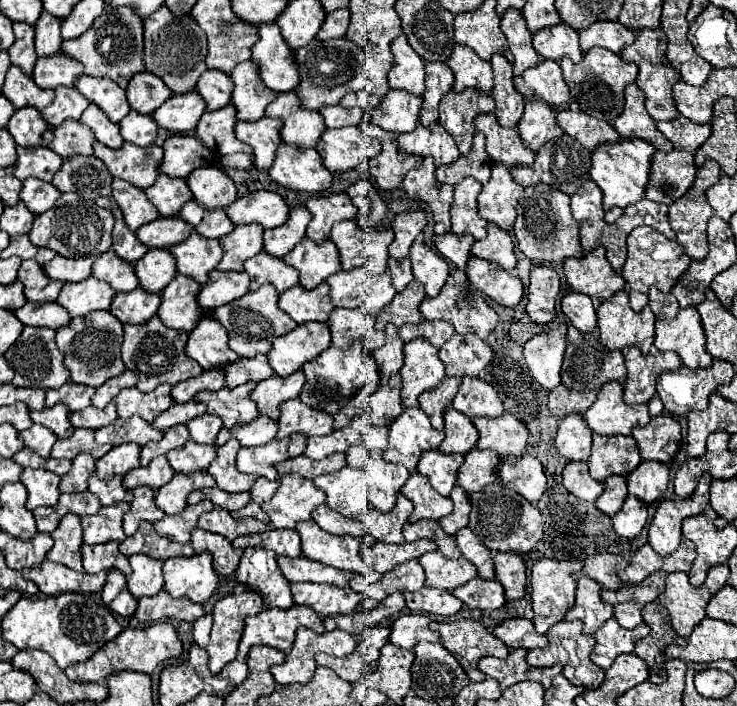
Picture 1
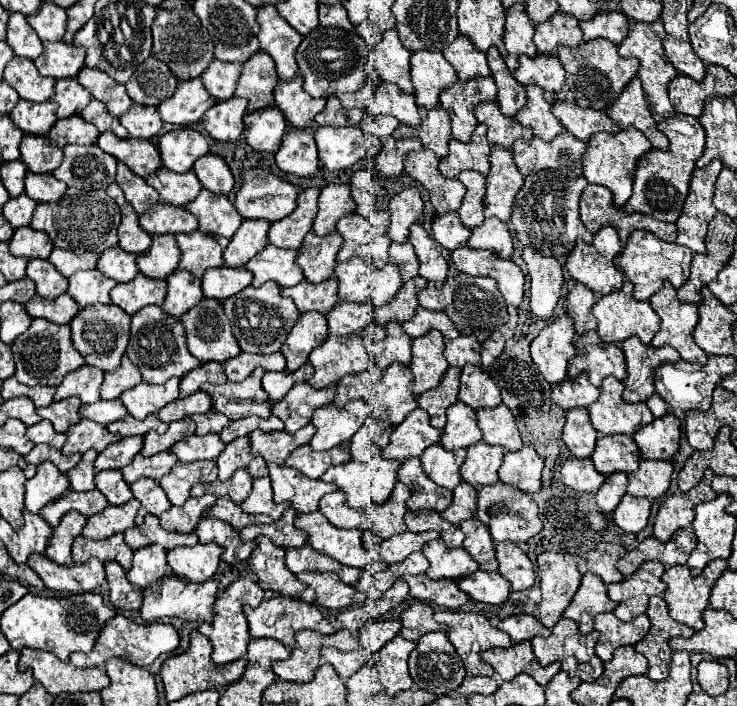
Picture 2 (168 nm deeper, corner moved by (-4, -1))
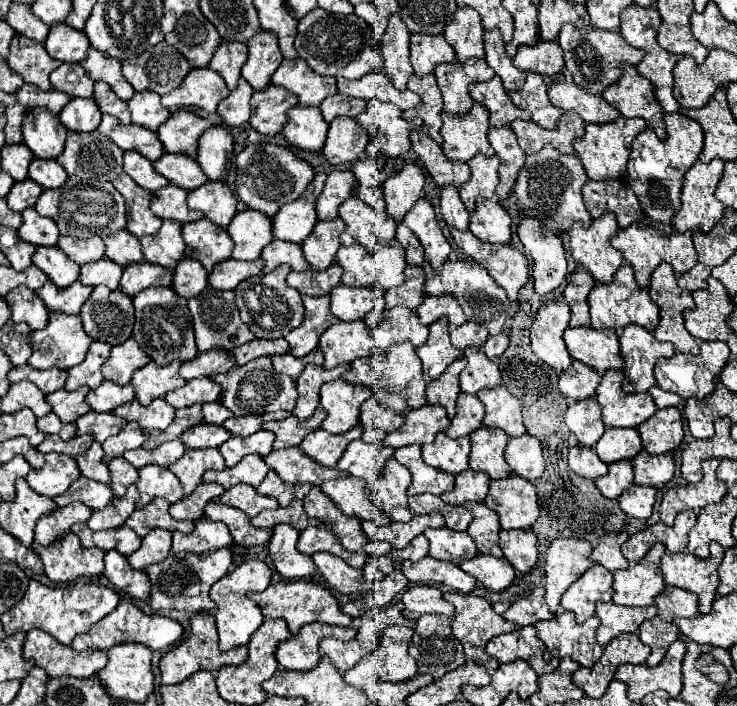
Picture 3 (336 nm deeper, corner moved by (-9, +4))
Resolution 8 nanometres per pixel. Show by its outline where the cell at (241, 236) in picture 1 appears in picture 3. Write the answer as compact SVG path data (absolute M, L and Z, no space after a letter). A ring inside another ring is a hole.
M256 210L238 212L228 226L228 234L234 240L232 258L236 260L256 260L264 246L274 240L272 220Z

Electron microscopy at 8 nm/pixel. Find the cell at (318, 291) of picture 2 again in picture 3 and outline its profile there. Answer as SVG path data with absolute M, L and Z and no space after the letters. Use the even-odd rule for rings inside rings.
M332 264L330 268L322 270L322 272L314 272L314 270L306 270L306 272L290 272L286 282L296 288L302 296L328 296L332 292L332 288L336 288L340 284L340 276L342 276L342 268L338 264Z

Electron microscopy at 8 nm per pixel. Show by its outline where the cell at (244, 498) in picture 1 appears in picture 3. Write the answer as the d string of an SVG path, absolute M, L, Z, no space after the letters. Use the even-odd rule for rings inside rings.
M244 456L242 462L238 462L234 468L224 468L222 472L206 472L202 476L202 482L218 482L224 488L232 488L236 484L248 484L258 488L258 484L264 480L264 476L268 474L268 466L264 464L264 460L260 456Z

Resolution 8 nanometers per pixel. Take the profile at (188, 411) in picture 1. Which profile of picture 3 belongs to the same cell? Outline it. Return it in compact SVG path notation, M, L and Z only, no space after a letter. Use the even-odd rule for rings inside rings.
M198 378L198 380L190 380L186 382L186 386L178 388L178 392L170 392L166 394L166 402L180 410L192 404L206 404L206 402L216 402L220 396L220 388L218 384L214 384L210 378Z

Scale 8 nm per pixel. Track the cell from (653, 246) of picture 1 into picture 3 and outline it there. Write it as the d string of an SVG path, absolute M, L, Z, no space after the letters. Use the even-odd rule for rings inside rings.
M636 221L630 228L620 230L616 234L616 238L612 238L612 246L616 250L620 250L624 254L624 258L630 262L630 266L634 268L634 276L636 276L636 282L638 282L640 288L650 288L652 272L662 262L668 262L674 268L676 276L682 276L684 272L688 272L696 264L696 250L694 250L694 244L692 244L692 232L666 236L666 234L662 234L662 232L652 228L652 226L648 226L646 222Z

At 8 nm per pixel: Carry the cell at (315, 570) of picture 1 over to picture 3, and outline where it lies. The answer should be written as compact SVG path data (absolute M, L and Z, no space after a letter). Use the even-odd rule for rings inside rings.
M310 526L306 528L296 544L298 552L312 556L316 552L330 552L334 556L340 556L342 560L348 560L348 552L342 548L342 544L332 536L332 532L326 526Z

